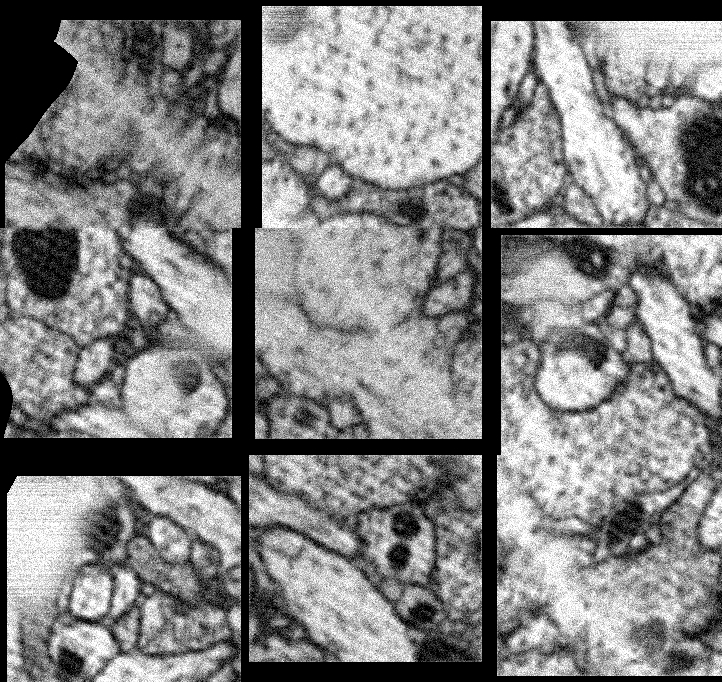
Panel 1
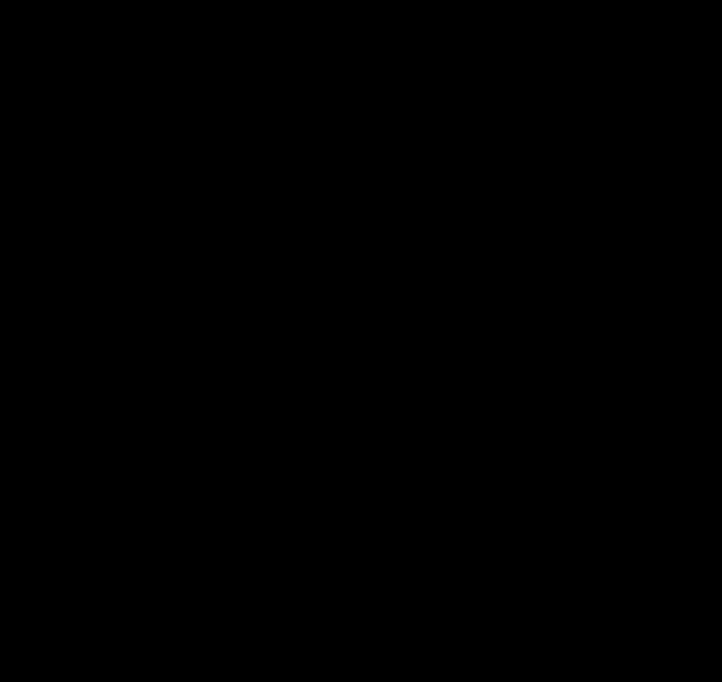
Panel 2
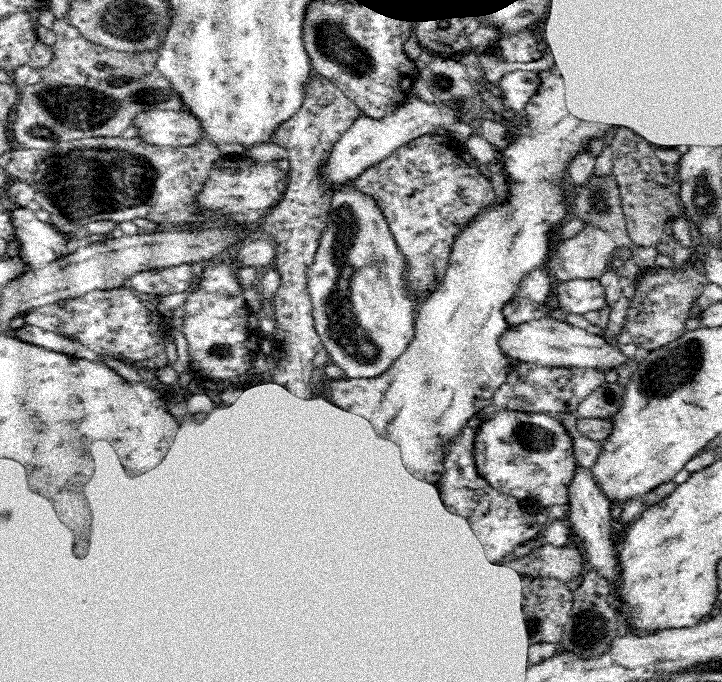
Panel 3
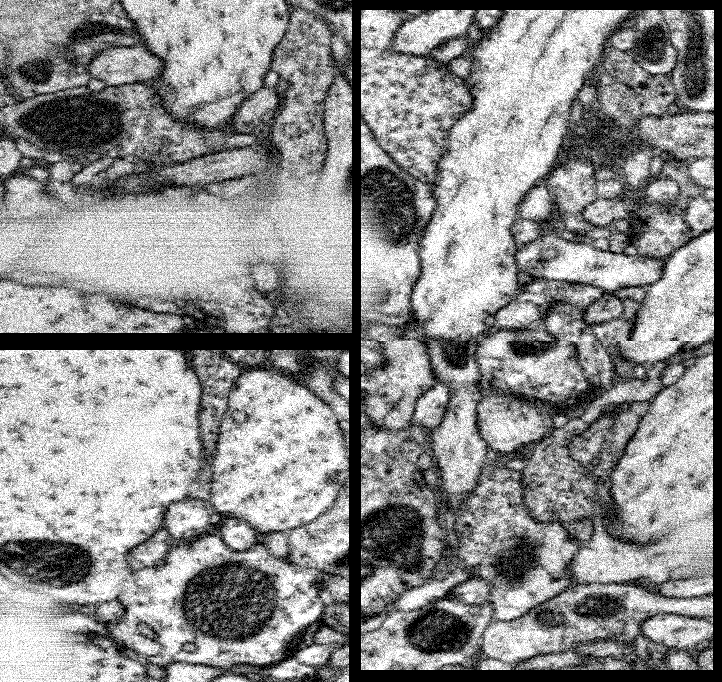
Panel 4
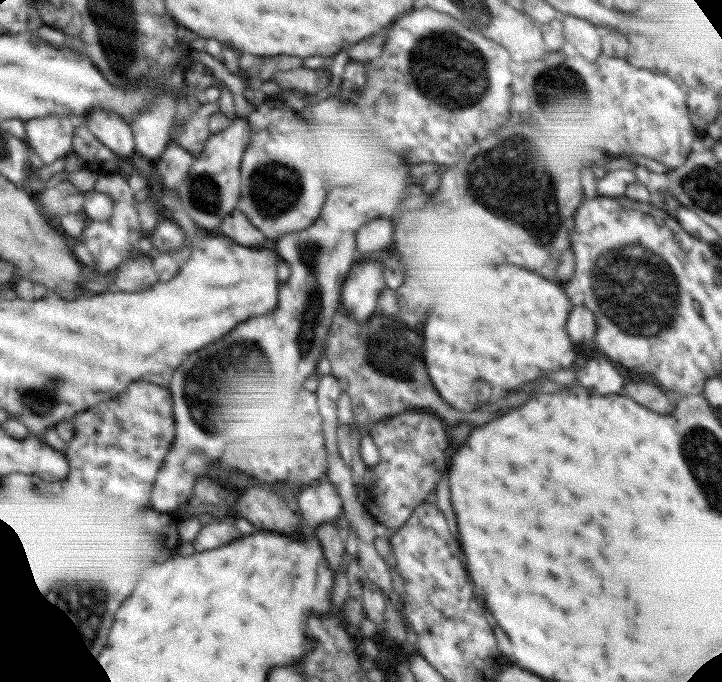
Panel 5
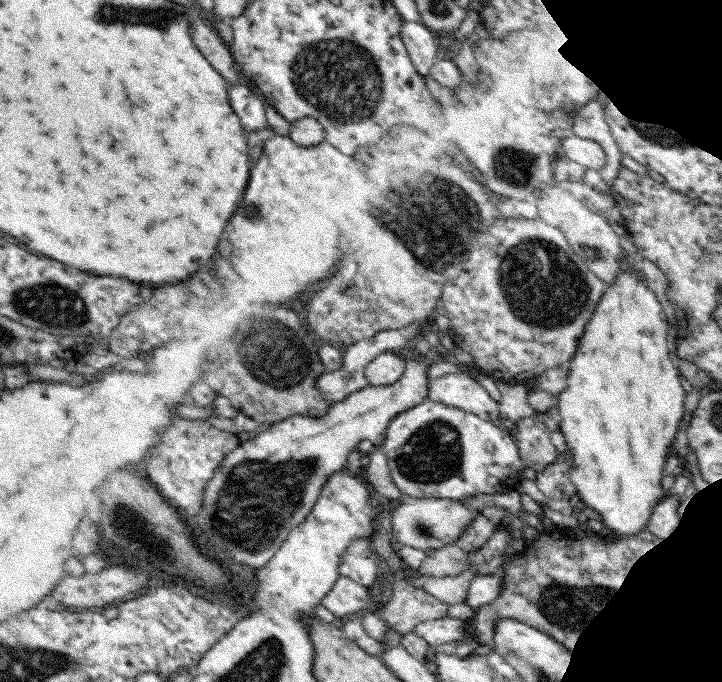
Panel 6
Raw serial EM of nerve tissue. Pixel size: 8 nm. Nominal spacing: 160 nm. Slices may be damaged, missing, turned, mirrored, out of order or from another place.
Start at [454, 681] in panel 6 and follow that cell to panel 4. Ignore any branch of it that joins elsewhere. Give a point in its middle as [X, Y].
[702, 215]

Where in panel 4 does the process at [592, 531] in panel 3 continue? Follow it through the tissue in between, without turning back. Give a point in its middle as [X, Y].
[566, 322]

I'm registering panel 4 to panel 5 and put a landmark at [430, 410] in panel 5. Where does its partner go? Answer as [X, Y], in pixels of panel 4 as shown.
[252, 366]

